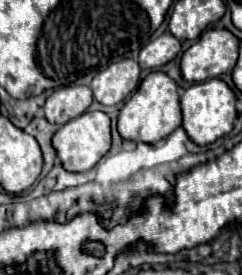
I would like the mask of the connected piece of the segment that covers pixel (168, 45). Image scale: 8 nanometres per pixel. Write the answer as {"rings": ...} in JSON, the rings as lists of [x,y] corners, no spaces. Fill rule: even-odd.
{"rings":[[[164,33],[142,47],[140,67],[142,69],[160,69],[168,61],[172,61],[178,53],[180,53],[180,41],[174,35]]]}

